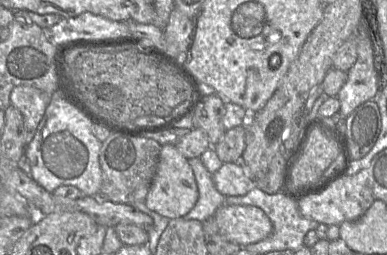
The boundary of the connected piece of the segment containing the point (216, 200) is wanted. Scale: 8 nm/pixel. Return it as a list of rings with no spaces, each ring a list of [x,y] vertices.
[[[200,158],[187,160],[193,170],[199,196],[195,206],[182,218],[203,223],[206,219],[213,217],[217,209],[225,204],[226,197],[216,189],[212,174],[206,169]]]

